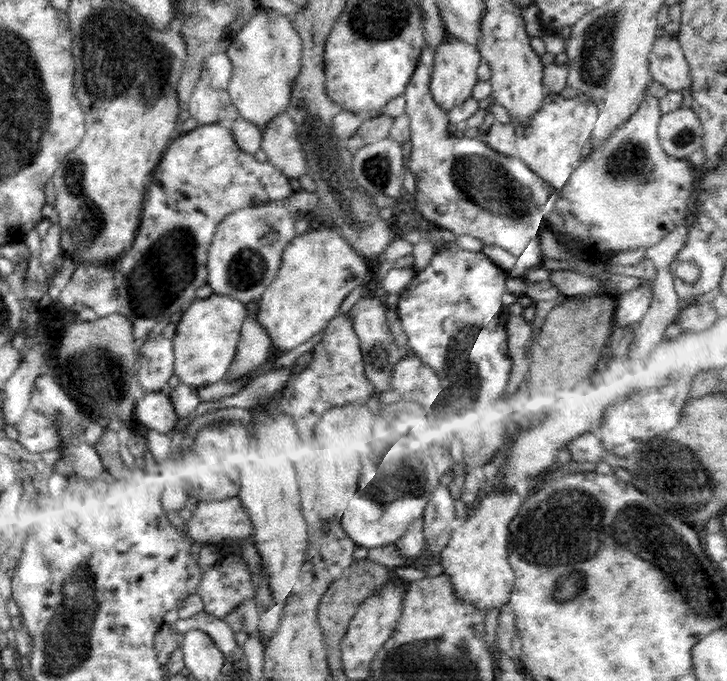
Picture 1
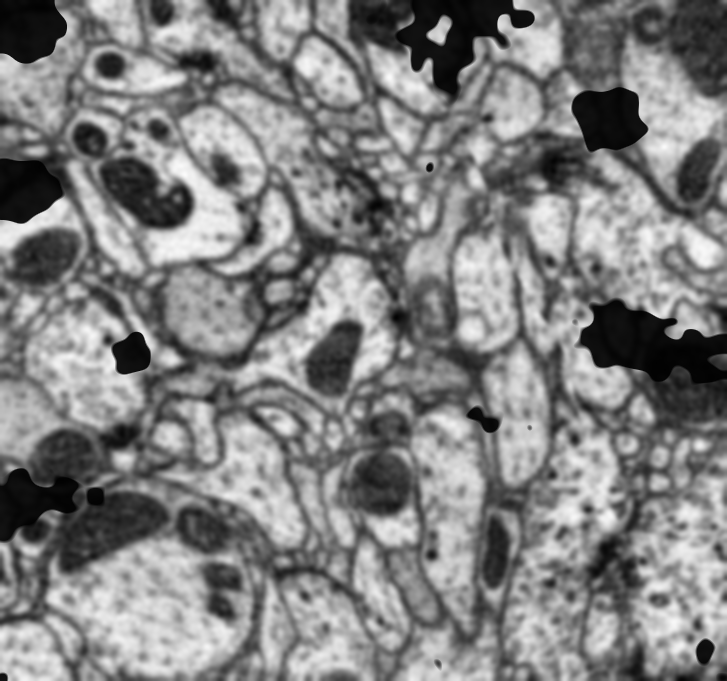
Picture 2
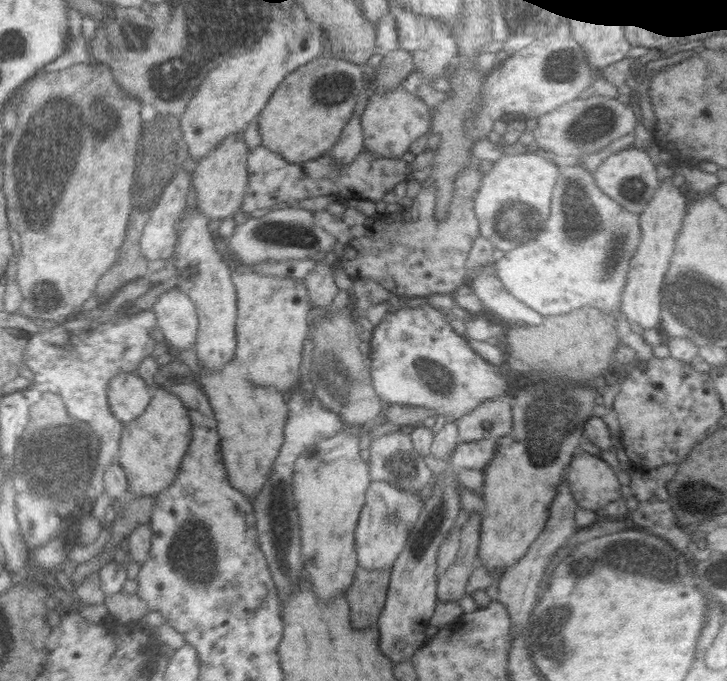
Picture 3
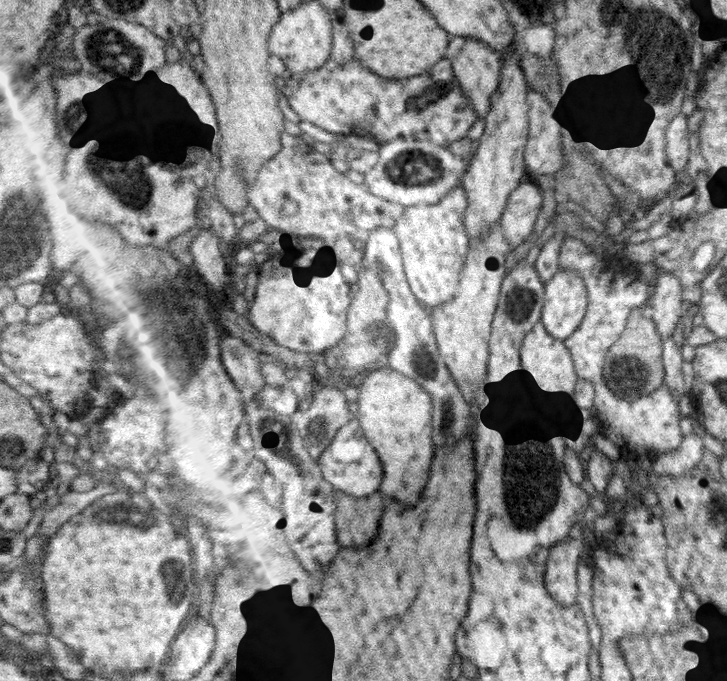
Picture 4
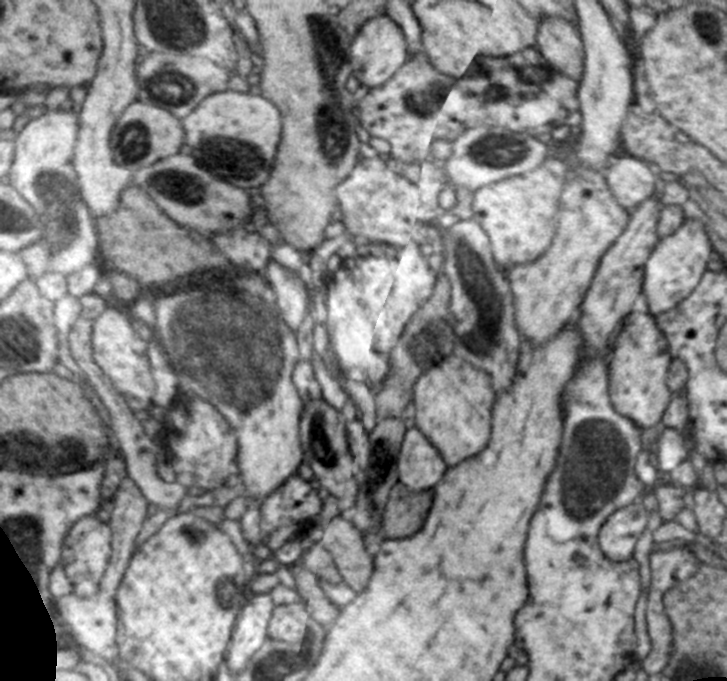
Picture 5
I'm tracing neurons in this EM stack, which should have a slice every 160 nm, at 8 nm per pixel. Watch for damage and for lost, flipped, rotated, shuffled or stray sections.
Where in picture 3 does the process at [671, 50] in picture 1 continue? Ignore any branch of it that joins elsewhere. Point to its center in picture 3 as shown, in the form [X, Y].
[583, 125]

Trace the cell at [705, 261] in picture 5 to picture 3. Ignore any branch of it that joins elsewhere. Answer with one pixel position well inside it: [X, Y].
[127, 392]

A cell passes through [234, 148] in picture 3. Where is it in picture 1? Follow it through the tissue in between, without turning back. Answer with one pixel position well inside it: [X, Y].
[277, 139]

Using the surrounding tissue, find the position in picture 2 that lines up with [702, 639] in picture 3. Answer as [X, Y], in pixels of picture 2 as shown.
[74, 599]

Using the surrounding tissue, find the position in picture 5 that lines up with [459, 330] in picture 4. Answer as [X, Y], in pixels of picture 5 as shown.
[540, 310]

